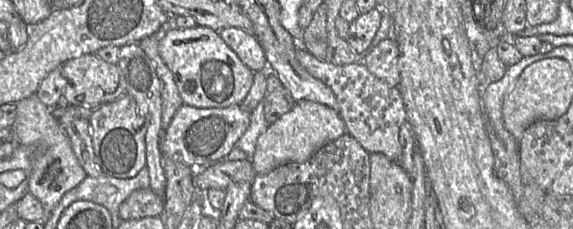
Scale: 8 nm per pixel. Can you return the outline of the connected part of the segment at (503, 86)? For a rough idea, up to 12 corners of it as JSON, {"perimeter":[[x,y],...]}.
{"perimeter":[[539,53],[522,56],[503,77],[487,83],[482,93],[486,122],[511,151],[517,141],[505,129],[502,105],[506,95]]}

